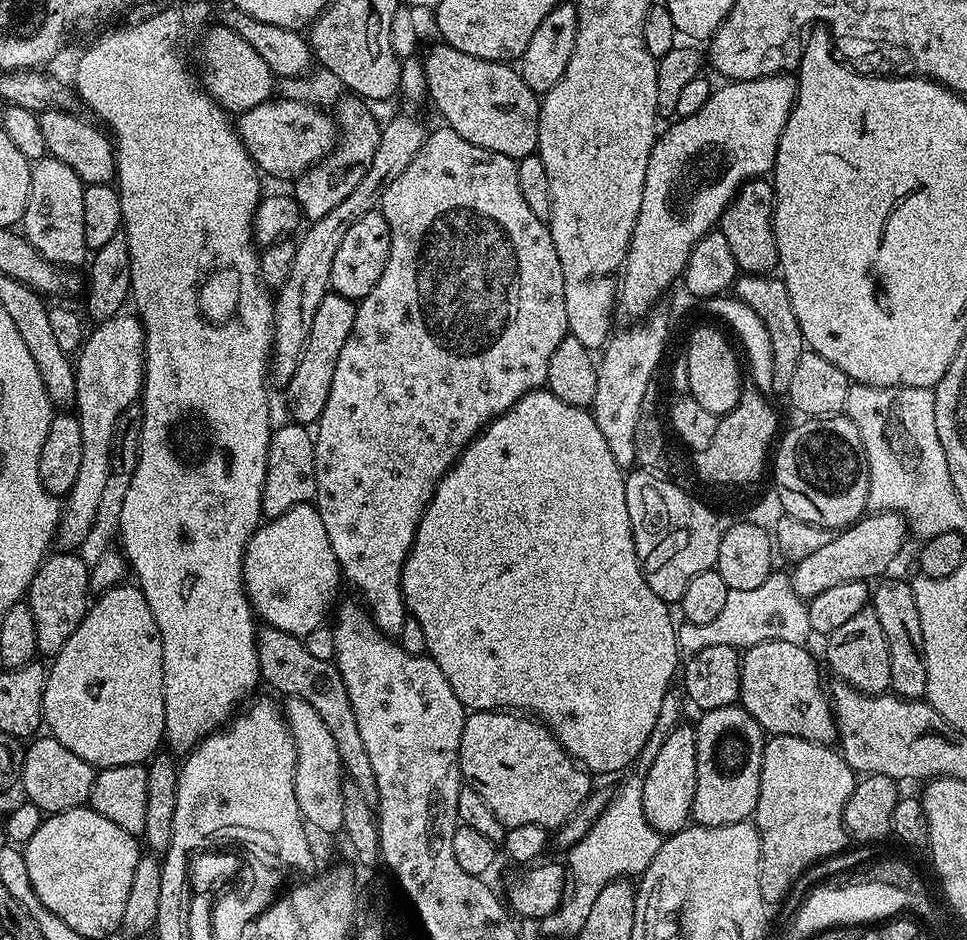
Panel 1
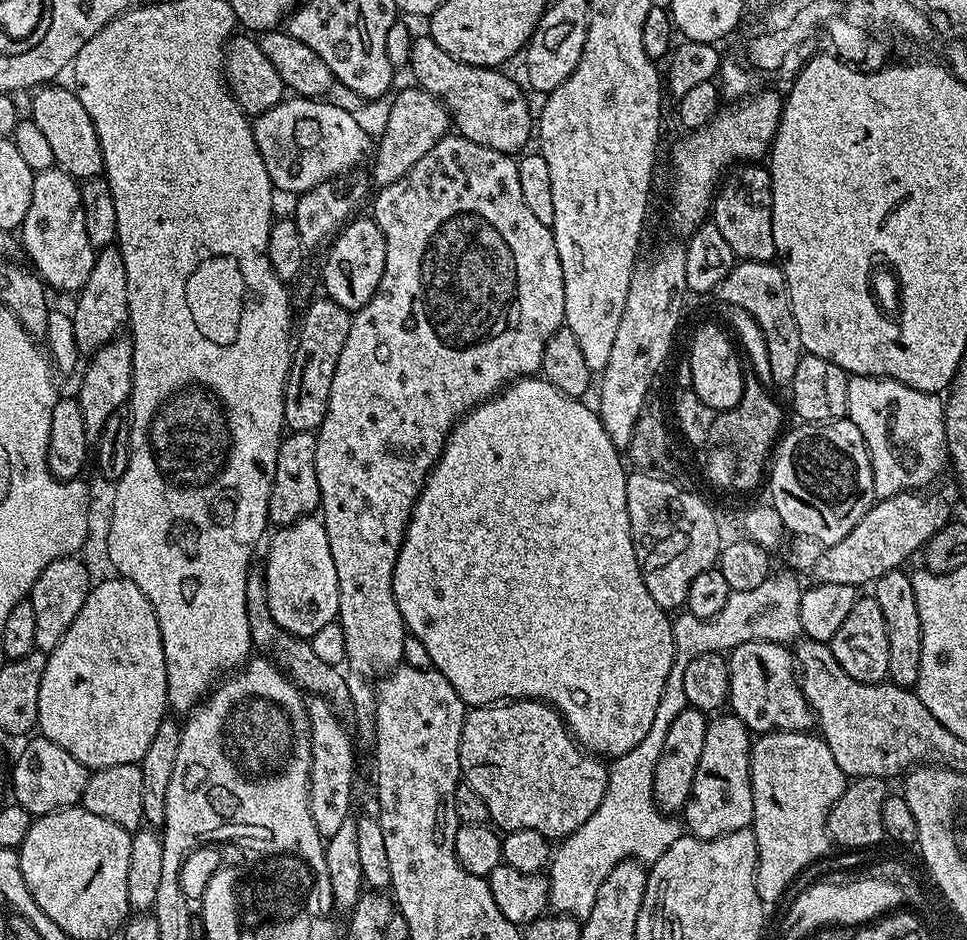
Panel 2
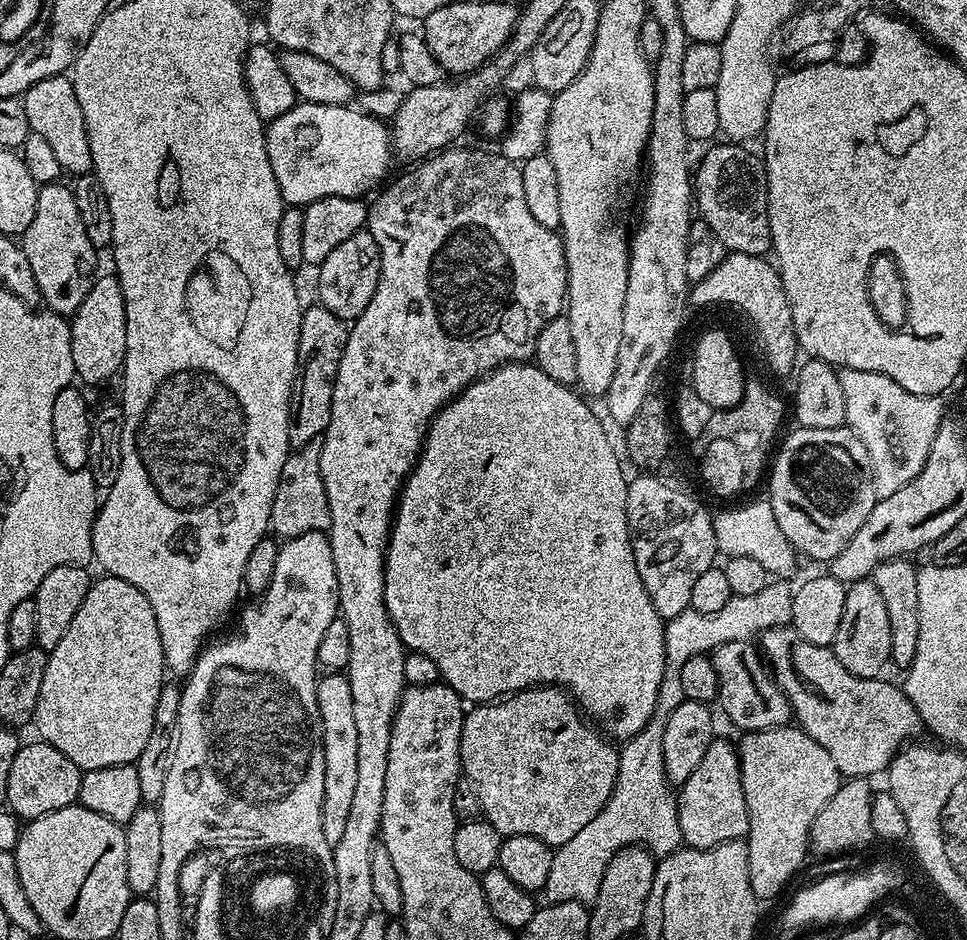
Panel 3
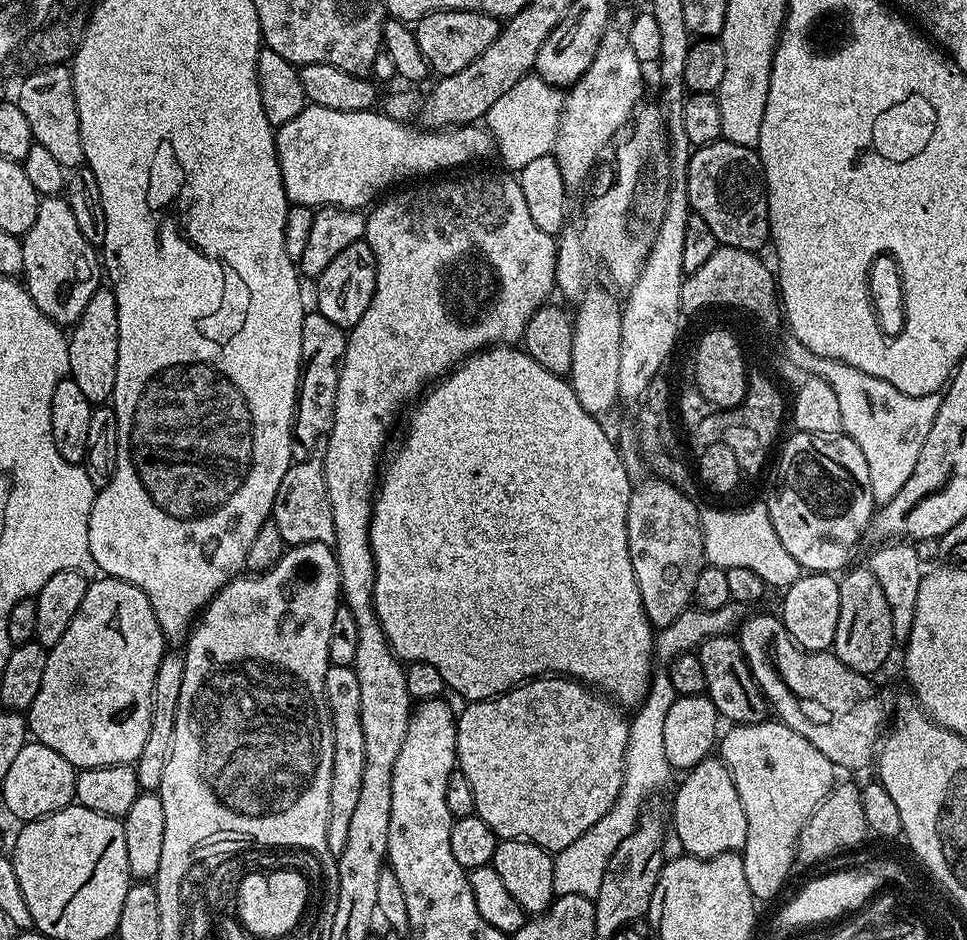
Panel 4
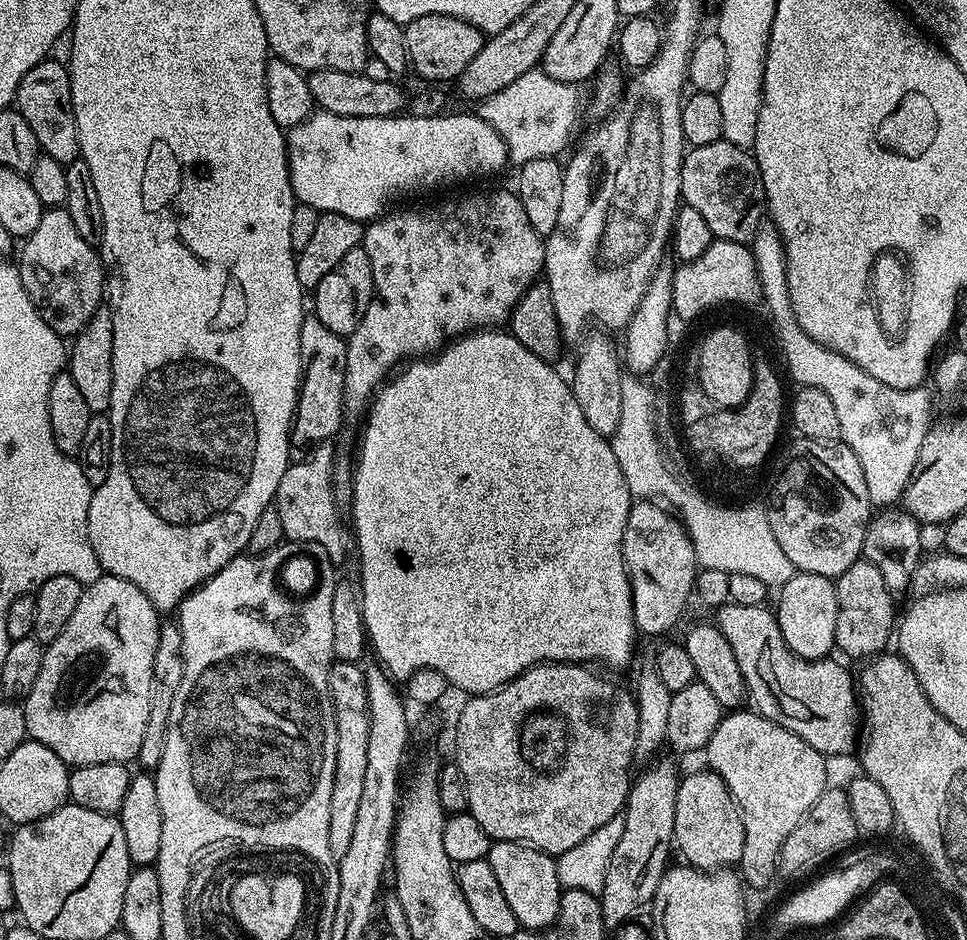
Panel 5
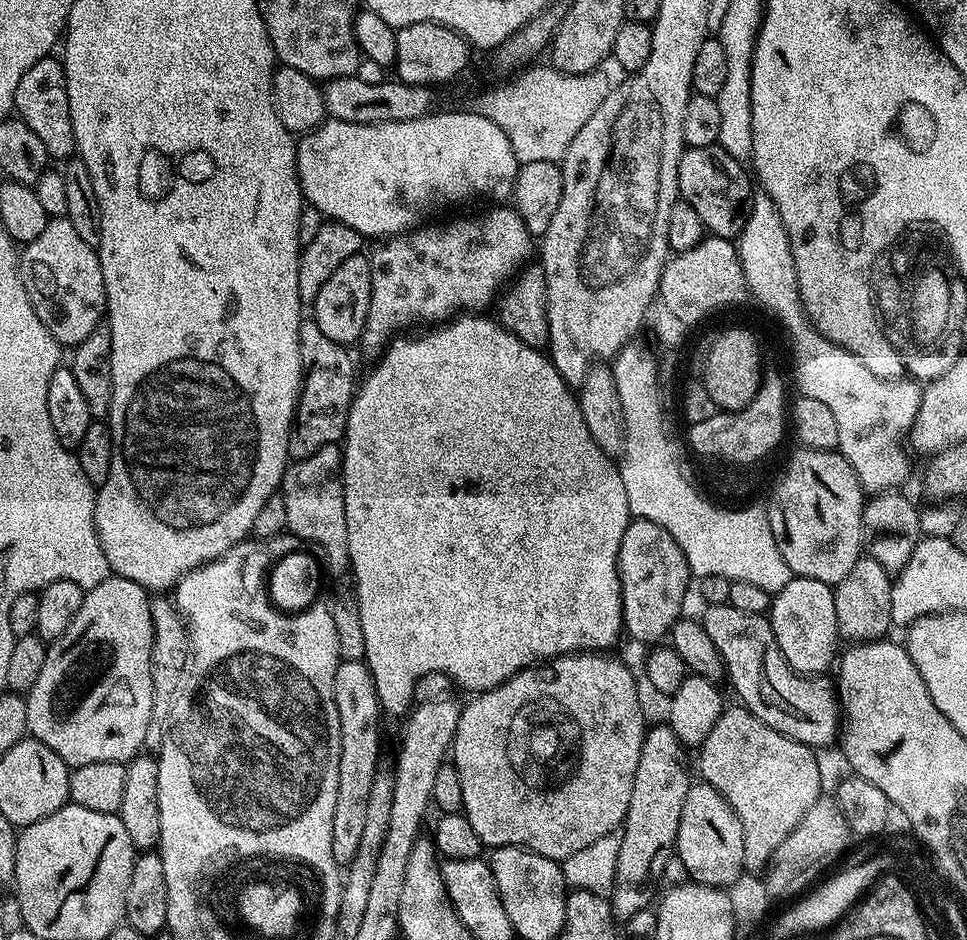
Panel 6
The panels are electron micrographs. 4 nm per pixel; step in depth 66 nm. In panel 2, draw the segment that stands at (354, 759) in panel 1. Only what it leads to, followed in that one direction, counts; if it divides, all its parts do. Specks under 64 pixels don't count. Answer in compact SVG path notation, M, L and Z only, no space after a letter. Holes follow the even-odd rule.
M249 571L246 582L246 610L250 622L250 638L253 649L261 657L267 658L277 668L287 673L297 689L303 690L313 697L328 701L333 712L340 717L341 721L351 721L354 713L347 675L337 665L322 662L322 658L318 658L318 654L314 654L311 643L305 637L287 632L277 622L272 614L272 608L268 604L268 582L265 573L256 571Z

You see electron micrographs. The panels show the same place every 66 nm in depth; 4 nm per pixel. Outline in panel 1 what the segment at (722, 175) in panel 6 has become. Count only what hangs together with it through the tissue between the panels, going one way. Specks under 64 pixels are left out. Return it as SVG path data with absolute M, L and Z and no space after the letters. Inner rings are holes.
M757 178L749 180L737 192L736 197L728 203L727 210L722 214L718 230L726 234L726 242L730 242L734 262L741 273L750 276L767 276L777 271L780 259L772 225L772 210L775 206L775 187L767 179Z

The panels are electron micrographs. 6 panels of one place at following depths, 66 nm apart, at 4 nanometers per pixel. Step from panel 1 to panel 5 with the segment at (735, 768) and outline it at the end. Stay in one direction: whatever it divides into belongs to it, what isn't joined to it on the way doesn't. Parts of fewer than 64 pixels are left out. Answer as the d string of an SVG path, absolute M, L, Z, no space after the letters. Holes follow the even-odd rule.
M692 772L681 779L674 806L674 848L684 855L683 863L702 872L728 870L742 858L744 827L740 807L734 802L726 782L717 772Z

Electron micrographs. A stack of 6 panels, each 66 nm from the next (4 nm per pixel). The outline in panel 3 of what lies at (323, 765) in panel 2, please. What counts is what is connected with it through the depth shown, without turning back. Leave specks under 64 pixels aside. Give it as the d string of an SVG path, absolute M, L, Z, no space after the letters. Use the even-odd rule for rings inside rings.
M328 672L316 682L318 714L322 718L322 742L324 743L324 801L322 802L322 834L333 846L342 838L346 817L358 779L358 729L354 722L354 698L350 698L350 682L347 675Z

